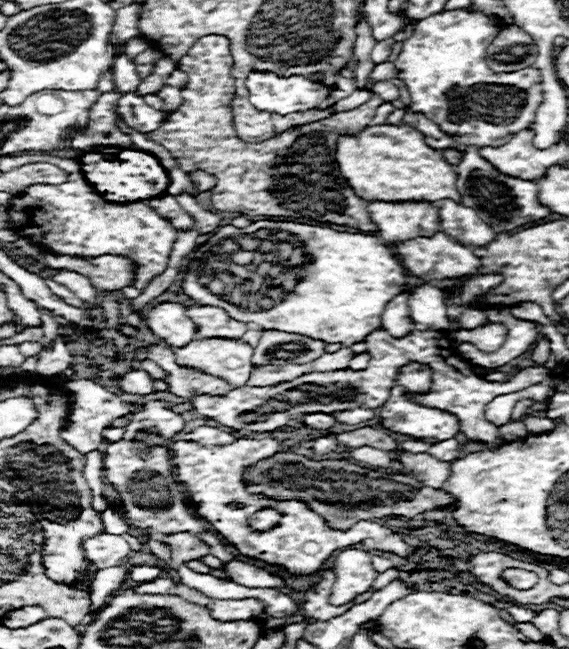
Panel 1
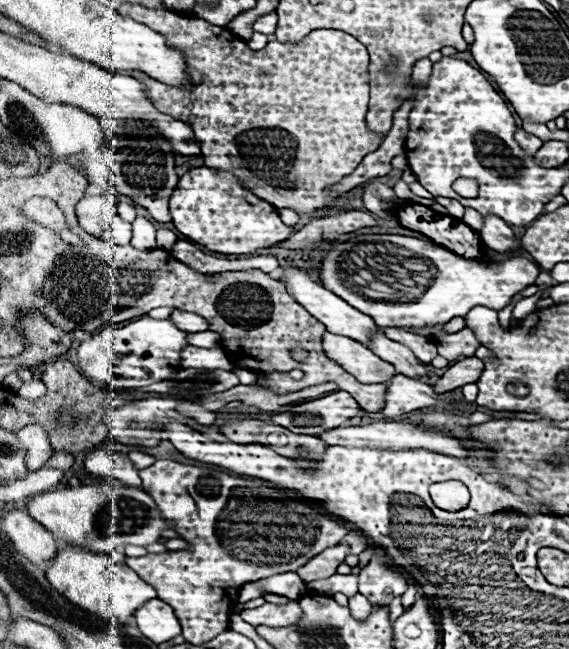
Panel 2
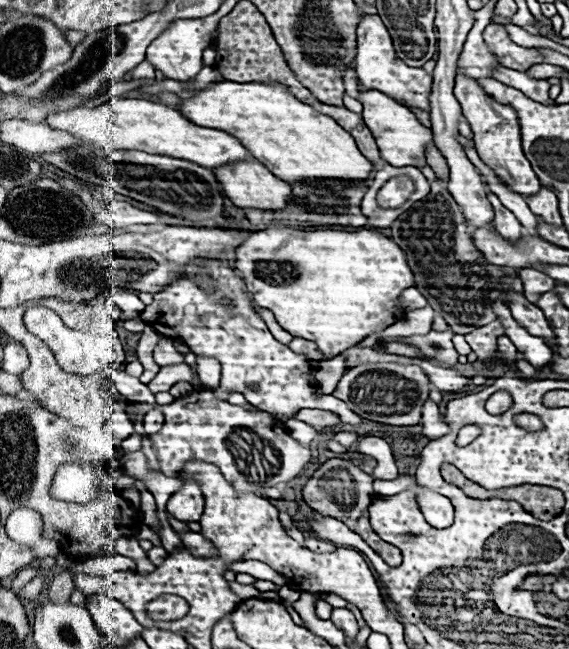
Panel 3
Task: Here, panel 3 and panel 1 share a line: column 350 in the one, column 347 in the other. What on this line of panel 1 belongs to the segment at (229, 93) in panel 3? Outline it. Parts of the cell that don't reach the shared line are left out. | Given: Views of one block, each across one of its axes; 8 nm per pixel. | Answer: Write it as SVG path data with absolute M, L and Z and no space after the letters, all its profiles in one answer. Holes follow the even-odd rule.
M368 126L364 132L354 136L342 136L336 148L336 162L340 174L348 180L350 188L364 200L384 200L384 202L438 202L444 198L462 202L456 190L456 172L452 164L448 164L442 154L428 144L424 144L424 136L408 126Z

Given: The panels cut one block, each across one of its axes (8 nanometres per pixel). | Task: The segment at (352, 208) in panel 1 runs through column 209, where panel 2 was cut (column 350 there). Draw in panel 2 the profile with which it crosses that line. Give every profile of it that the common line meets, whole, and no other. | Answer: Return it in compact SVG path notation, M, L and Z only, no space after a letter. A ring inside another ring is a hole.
M120 4L120 6L118 6L118 12L120 12L122 16L132 18L132 20L138 20L140 24L146 24L146 26L152 28L154 32L160 32L160 34L166 38L168 46L174 48L174 50L180 50L180 52L184 52L184 54L190 54L192 58L194 58L194 54L200 54L200 60L202 60L202 58L216 58L216 82L212 80L212 76L214 76L214 74L212 74L212 68L210 68L210 74L208 74L208 72L206 72L208 66L202 66L202 64L206 64L206 62L200 62L200 76L196 76L194 82L202 82L202 84L194 84L190 90L188 90L188 88L164 86L164 84L160 84L160 82L156 82L156 80L150 80L146 74L136 72L136 70L128 70L126 74L128 74L128 76L134 76L138 82L144 84L146 96L152 100L152 104L154 104L160 112L170 114L170 116L174 116L176 120L182 120L182 122L186 122L186 124L190 124L190 126L194 128L196 140L198 140L198 144L202 146L202 156L204 156L204 160L206 160L206 166L210 166L210 168L214 168L214 170L222 170L222 172L234 174L238 180L242 180L244 188L250 188L250 190L254 192L254 196L270 202L270 204L276 206L276 208L286 208L286 206L288 206L288 208L292 208L292 210L296 210L296 212L314 212L314 210L320 210L320 208L324 208L324 206L340 204L340 196L330 196L330 194L324 192L324 188L340 182L346 174L354 172L354 168L362 162L362 158L364 158L366 154L374 152L374 150L382 144L382 140L384 140L384 136L372 132L372 130L366 126L366 120L364 120L364 118L366 118L366 112L368 112L368 98L370 98L370 80L368 80L368 64L370 64L370 62L368 62L366 46L360 44L356 38L352 38L350 34L346 34L346 32L342 32L342 30L322 28L322 30L310 32L310 34L308 34L302 42L298 42L298 44L272 40L272 42L268 42L268 46L266 46L264 50L250 50L248 44L246 44L244 40L240 40L238 36L234 36L228 28L212 26L212 24L200 20L200 18L194 18L194 16L188 16L188 18L186 18L186 16L174 14L174 12L166 10L166 8L156 8L156 10L152 10L152 8L144 8L144 6L138 6L138 4Z

